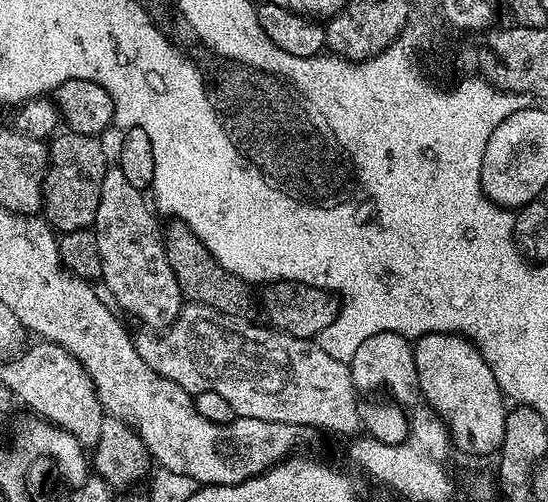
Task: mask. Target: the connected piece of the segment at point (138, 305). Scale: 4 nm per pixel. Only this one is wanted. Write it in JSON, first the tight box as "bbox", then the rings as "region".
{"bbox":[93,167,183,332],"region":[[[108,167],[100,190],[99,207],[96,210],[93,231],[97,240],[97,248],[99,248],[101,282],[104,282],[114,300],[125,311],[139,318],[144,323],[142,324],[144,327],[155,332],[162,332],[177,319],[183,307],[183,297],[179,290],[178,279],[175,278],[175,272],[171,264],[167,262],[160,225],[157,226],[156,215],[143,196],[144,193],[139,188],[127,181],[121,168]]]}

